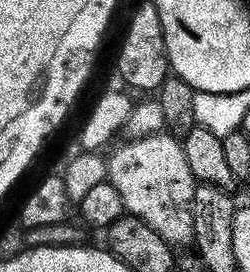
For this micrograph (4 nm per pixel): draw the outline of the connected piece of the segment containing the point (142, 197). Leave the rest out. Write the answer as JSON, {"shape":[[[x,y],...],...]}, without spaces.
{"shape":[[[159,134],[140,138],[139,140],[127,139],[110,156],[110,173],[108,179],[112,186],[116,186],[120,198],[124,198],[124,206],[129,215],[140,218],[160,238],[164,238],[172,246],[178,244],[189,245],[194,238],[194,189],[196,181],[192,170],[188,170],[188,158],[184,158],[181,139],[169,134]]]}

